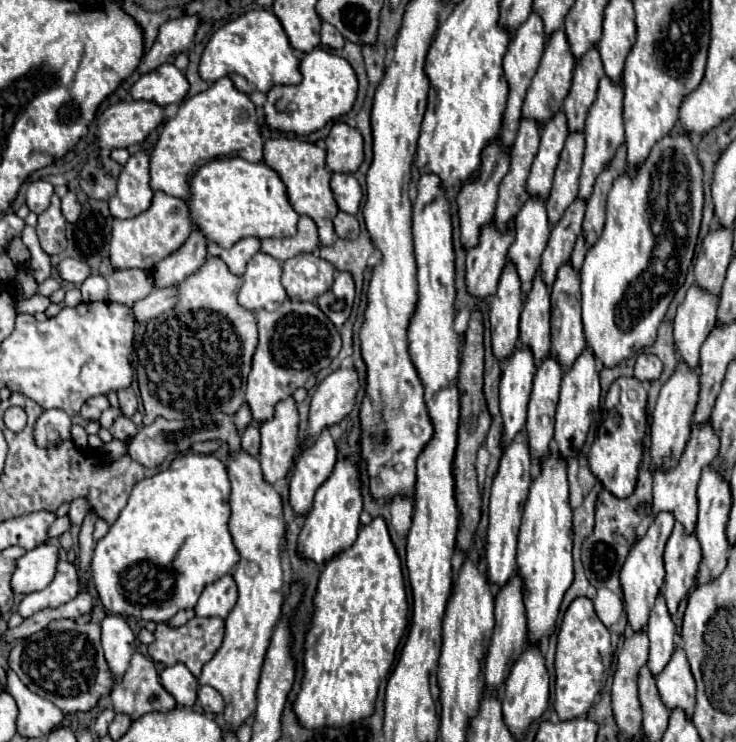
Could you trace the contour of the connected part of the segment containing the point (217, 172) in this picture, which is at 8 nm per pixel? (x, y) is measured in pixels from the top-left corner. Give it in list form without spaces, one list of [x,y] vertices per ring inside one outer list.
[[[243,158],[213,160],[193,174],[193,178],[189,180],[189,192],[191,194],[187,198],[187,206],[191,224],[203,232],[207,242],[215,242],[221,248],[231,248],[235,242],[247,236],[263,240],[263,238],[289,238],[291,234],[295,234],[299,214],[291,208],[287,200],[287,190],[279,174],[265,164],[253,164]]]

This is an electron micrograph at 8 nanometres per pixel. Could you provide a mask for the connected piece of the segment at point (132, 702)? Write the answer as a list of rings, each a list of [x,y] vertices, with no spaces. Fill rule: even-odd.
[[[139,652],[133,654],[123,682],[111,690],[111,704],[115,712],[127,714],[133,722],[151,712],[171,712],[177,706],[175,698],[161,686],[153,662]]]

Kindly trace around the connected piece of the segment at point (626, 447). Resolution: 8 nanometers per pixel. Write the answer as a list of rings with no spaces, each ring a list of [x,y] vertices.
[[[619,378],[611,384],[605,406],[603,406],[603,422],[599,426],[597,438],[589,452],[591,472],[601,480],[601,484],[611,490],[617,498],[627,498],[633,494],[641,464],[643,436],[645,436],[645,408],[647,408],[647,390],[637,378]]]

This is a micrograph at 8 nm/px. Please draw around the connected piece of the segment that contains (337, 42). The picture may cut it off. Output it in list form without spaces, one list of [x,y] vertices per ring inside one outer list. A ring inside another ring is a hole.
[[[323,22],[323,26],[321,26],[321,46],[339,50],[339,48],[343,48],[343,44],[345,44],[345,38],[341,36],[341,32],[335,26]]]

